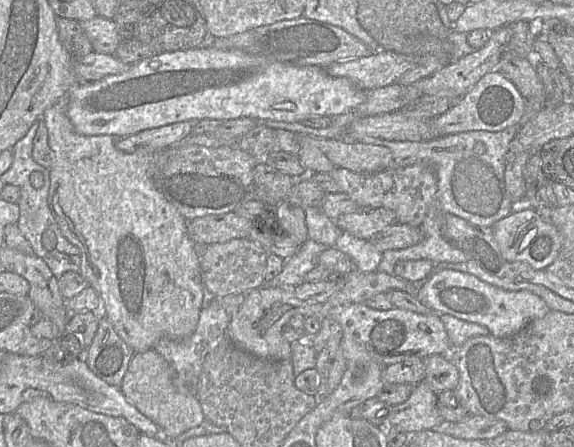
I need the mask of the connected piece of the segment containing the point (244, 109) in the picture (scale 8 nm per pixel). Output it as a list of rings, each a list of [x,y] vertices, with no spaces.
[[[198,47],[155,54],[130,65],[119,74],[77,84],[69,90],[67,116],[80,135],[123,138],[145,129],[183,121],[228,121],[247,117],[256,121],[296,123],[309,116],[342,115],[363,103],[367,93],[347,78],[329,75],[325,67],[295,66],[238,50]]]

